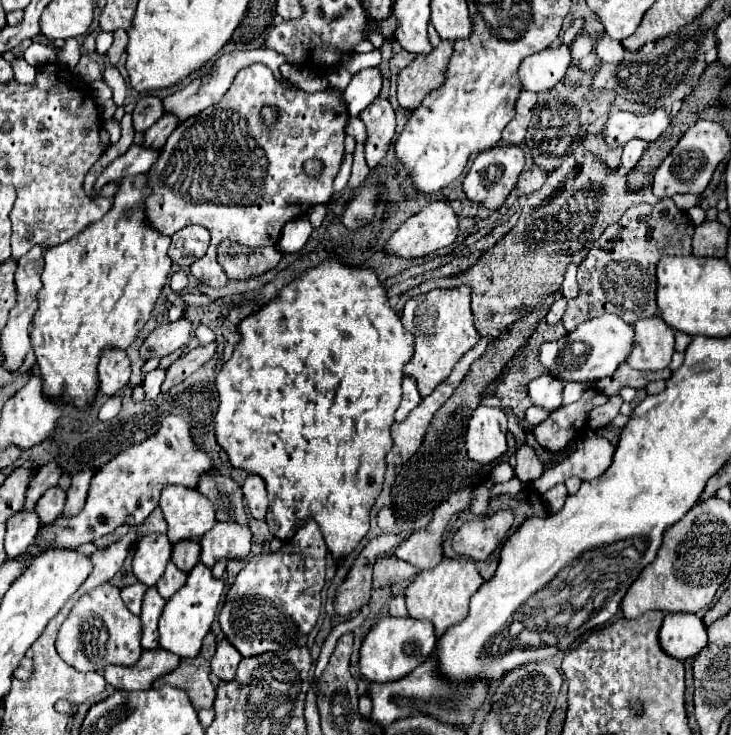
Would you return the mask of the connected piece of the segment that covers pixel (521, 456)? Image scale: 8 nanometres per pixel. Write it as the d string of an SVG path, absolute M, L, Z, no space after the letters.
M529 445L519 447L517 453L515 453L515 457L517 457L515 475L517 475L523 483L531 483L531 481L535 481L535 479L541 477L541 473L543 473L545 467L543 467L543 463L537 459L533 447L529 447Z

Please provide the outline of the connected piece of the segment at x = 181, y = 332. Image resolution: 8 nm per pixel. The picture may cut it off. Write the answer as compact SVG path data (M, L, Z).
M181 317L175 323L169 323L167 327L157 327L149 333L149 337L143 341L139 353L147 361L151 357L165 357L173 353L175 349L181 349L191 339L191 323Z

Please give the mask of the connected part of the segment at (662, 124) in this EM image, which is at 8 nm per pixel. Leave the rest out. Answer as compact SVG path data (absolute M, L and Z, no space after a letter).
M659 107L647 115L635 115L627 111L611 111L605 125L603 137L609 149L625 147L631 139L653 143L669 127L669 115Z

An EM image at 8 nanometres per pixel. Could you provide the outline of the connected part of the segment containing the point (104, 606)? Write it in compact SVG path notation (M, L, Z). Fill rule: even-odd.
M111 583L97 585L75 603L63 621L55 649L77 671L103 671L105 665L135 665L143 653L141 621L125 607L119 587Z

